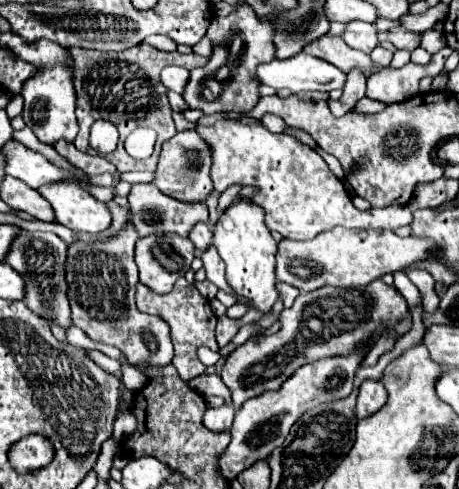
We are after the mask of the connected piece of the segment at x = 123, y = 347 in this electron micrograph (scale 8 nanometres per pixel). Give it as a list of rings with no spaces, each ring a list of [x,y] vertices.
[[[128,219],[128,225],[106,241],[80,241],[68,245],[66,283],[72,323],[78,325],[90,339],[118,347],[130,363],[168,365],[174,357],[170,327],[164,319],[136,311],[134,291],[138,269],[134,263],[134,243],[138,233]]]

